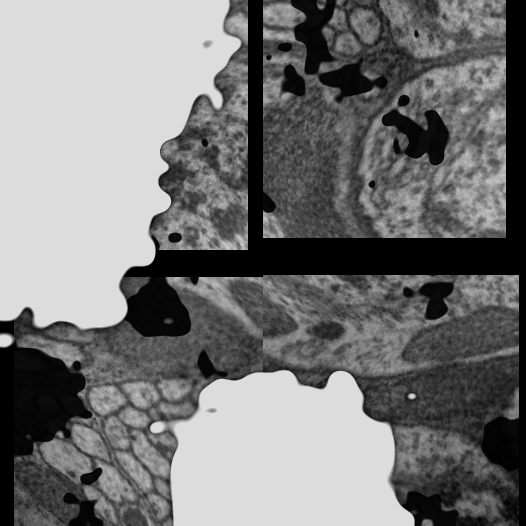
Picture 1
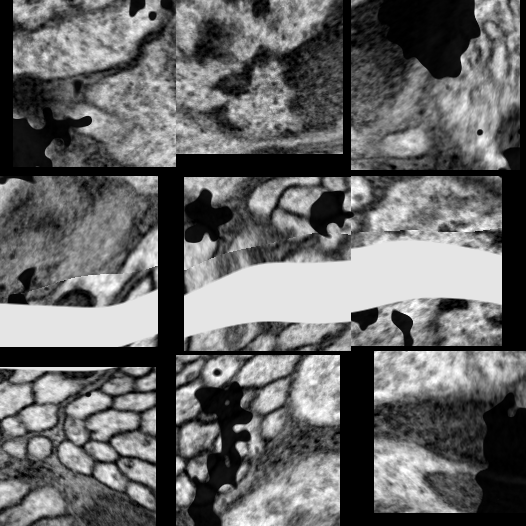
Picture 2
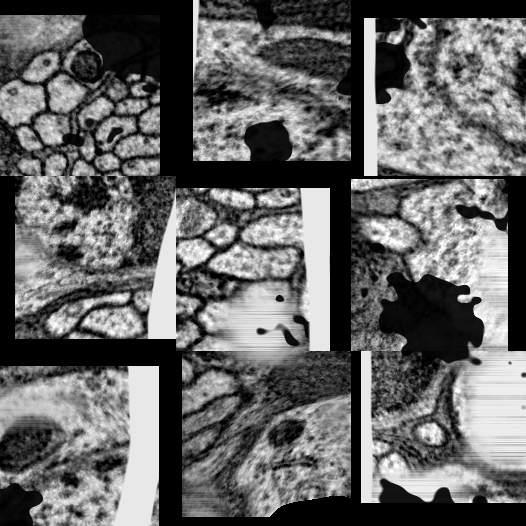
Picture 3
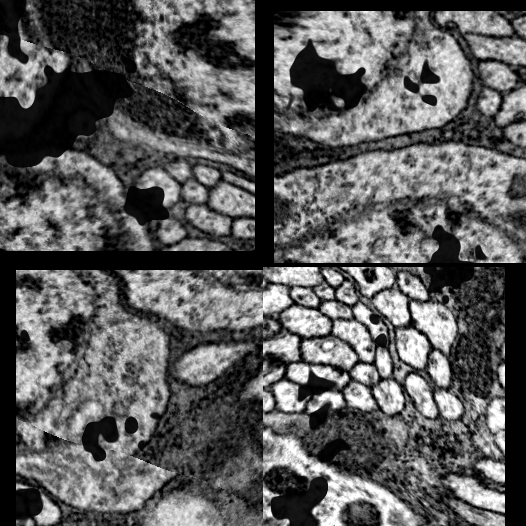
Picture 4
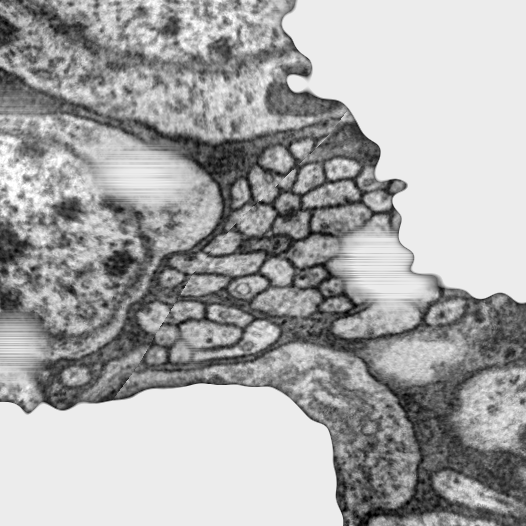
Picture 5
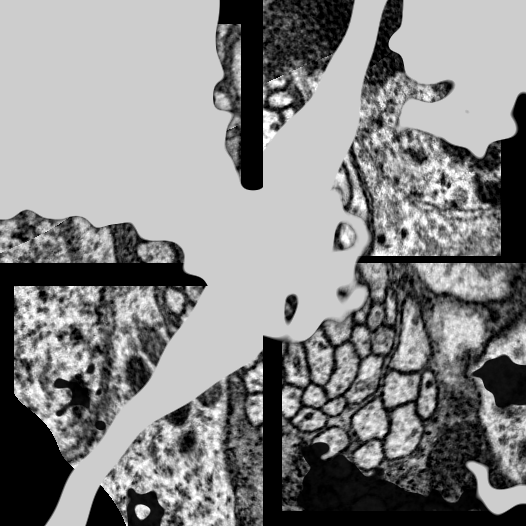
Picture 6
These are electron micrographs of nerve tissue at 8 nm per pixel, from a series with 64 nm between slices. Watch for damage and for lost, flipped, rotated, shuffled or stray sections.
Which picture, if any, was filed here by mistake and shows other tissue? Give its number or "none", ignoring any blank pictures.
none

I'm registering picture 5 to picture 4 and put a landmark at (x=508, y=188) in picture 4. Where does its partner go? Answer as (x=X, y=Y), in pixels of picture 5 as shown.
(x=265, y=93)

